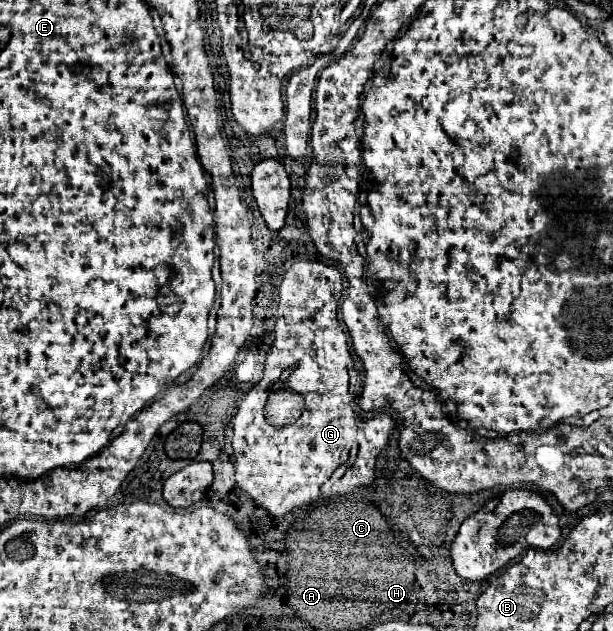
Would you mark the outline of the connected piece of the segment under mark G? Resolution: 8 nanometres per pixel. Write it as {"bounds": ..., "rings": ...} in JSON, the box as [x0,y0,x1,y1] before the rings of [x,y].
{"bounds":[232,259,396,517],"rings":[[[298,259],[286,273],[284,279],[280,283],[278,289],[278,297],[280,297],[280,305],[278,305],[278,315],[276,315],[276,325],[274,325],[274,345],[266,357],[264,363],[264,377],[252,385],[252,389],[246,393],[246,397],[242,399],[234,419],[232,419],[232,427],[234,427],[234,435],[232,435],[232,449],[234,449],[234,459],[236,459],[236,485],[246,491],[258,505],[262,505],[272,517],[284,517],[286,513],[300,509],[300,507],[308,507],[308,505],[316,505],[322,497],[334,497],[334,495],[346,495],[358,489],[368,489],[374,487],[374,465],[376,459],[380,455],[380,451],[384,451],[388,447],[388,441],[396,429],[396,421],[394,411],[387,409],[388,413],[380,411],[374,417],[360,417],[358,411],[354,411],[352,407],[353,396],[349,393],[349,367],[352,363],[352,355],[348,349],[348,341],[346,335],[342,331],[342,325],[338,323],[336,317],[336,309],[338,309],[338,301],[342,295],[342,273],[336,265],[326,265],[322,261],[310,261],[310,259]]]}

